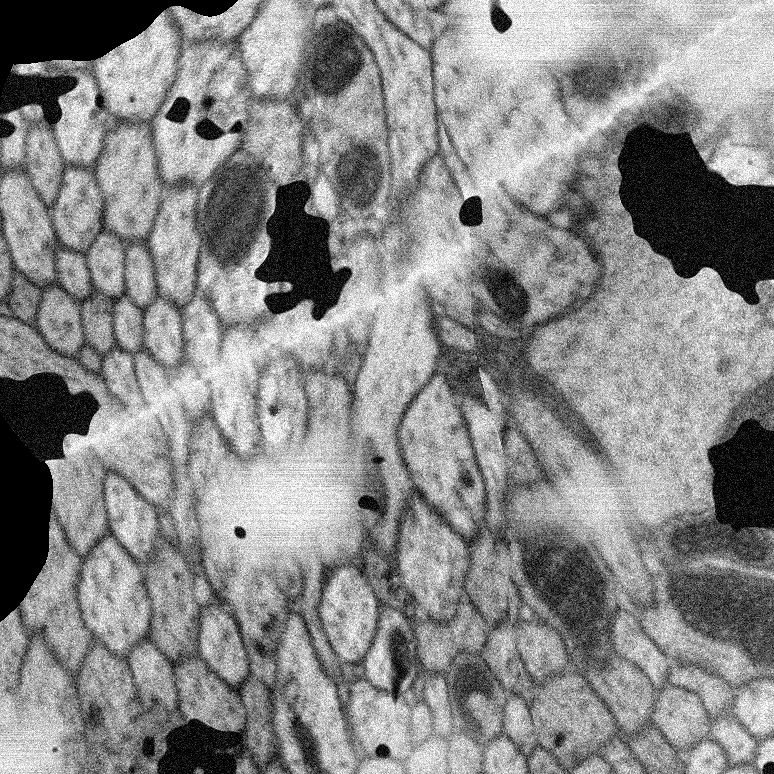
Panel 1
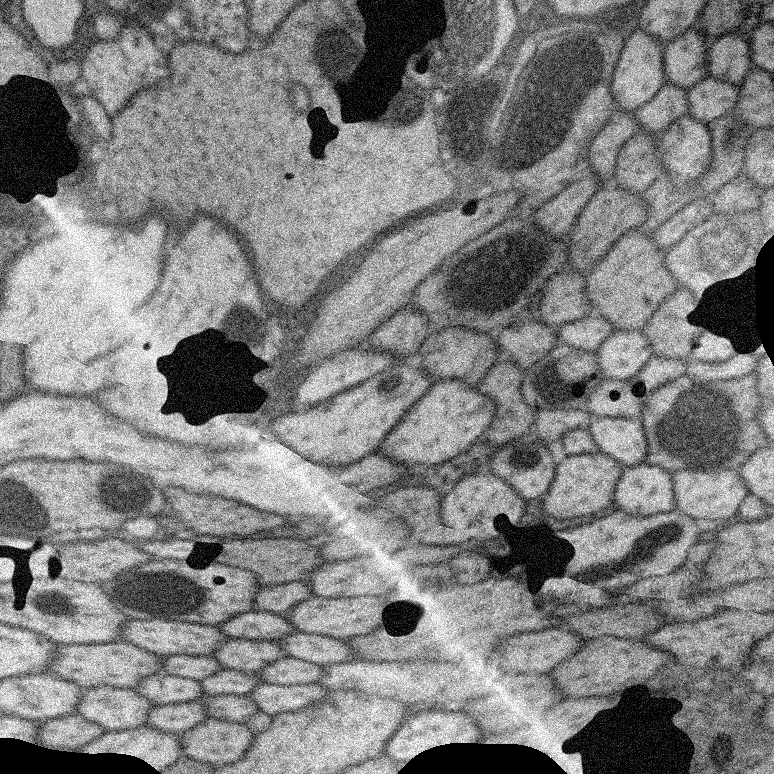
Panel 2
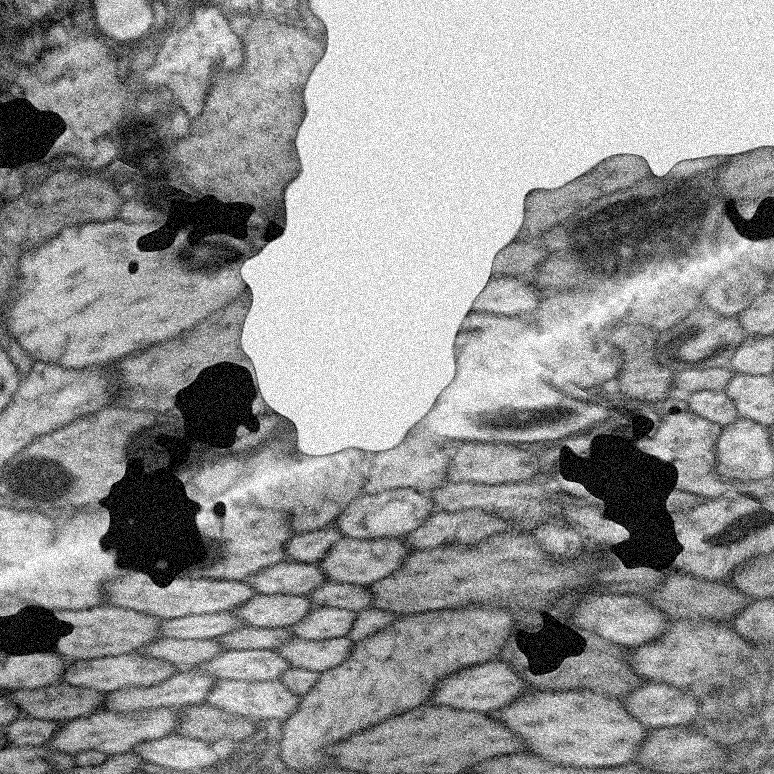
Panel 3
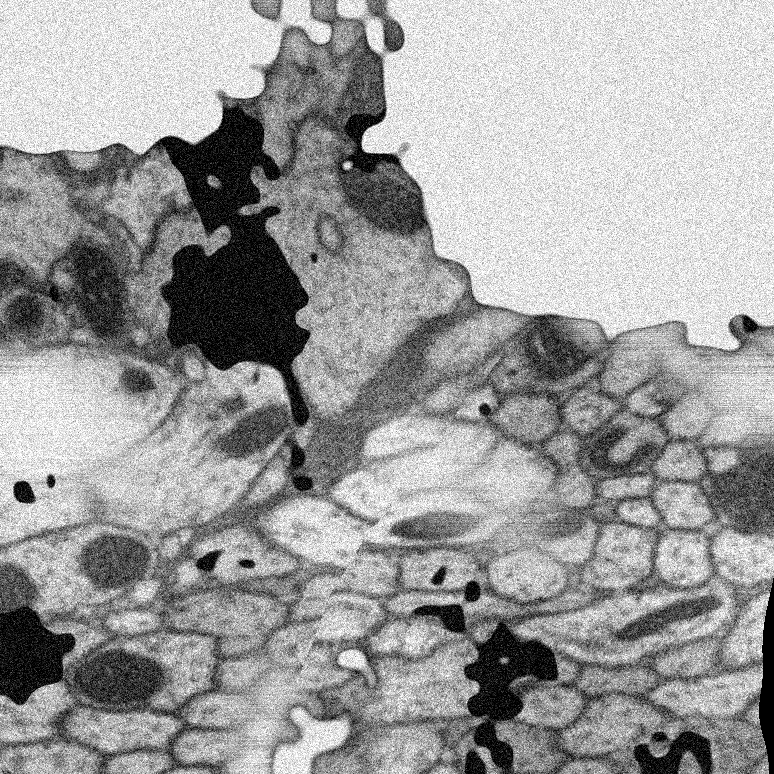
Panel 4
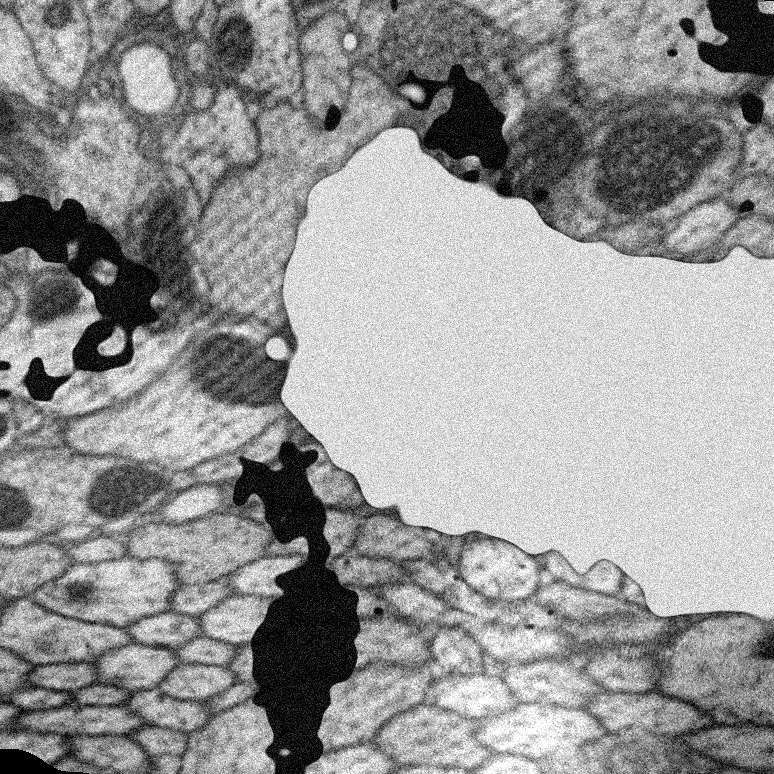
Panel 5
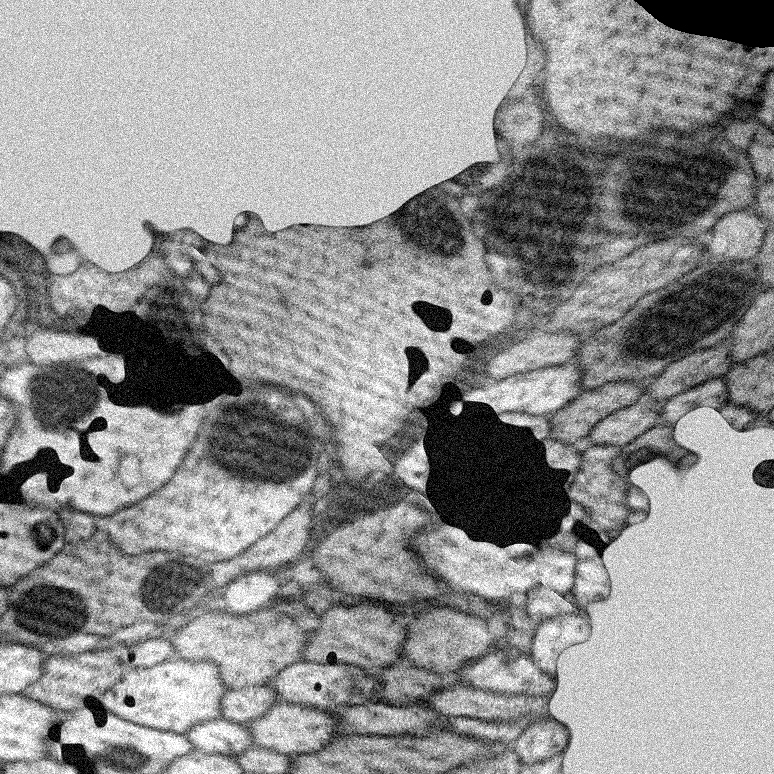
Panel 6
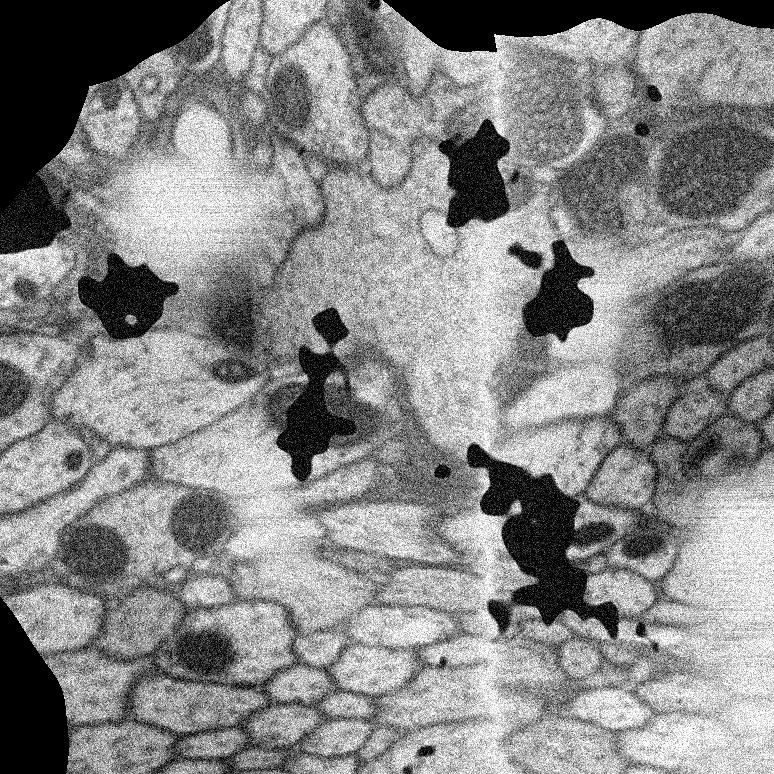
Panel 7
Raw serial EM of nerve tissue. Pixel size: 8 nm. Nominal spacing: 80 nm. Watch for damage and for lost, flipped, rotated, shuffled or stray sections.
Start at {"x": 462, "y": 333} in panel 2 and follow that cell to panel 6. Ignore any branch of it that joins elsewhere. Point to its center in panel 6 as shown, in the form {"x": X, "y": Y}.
{"x": 576, "y": 421}

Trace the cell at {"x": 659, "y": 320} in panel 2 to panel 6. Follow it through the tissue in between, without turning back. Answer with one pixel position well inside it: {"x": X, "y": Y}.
{"x": 770, "y": 378}

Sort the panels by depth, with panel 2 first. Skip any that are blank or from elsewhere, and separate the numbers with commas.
2, 1, 4, 3, 7, 5, 6

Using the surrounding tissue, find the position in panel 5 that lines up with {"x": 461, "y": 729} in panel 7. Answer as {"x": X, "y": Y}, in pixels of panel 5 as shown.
{"x": 342, "y": 687}

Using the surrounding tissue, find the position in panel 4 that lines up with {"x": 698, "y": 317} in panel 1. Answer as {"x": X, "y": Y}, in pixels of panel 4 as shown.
{"x": 283, "y": 225}

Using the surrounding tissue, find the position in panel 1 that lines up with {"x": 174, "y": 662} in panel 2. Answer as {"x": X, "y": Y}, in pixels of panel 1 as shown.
{"x": 142, "y": 274}

